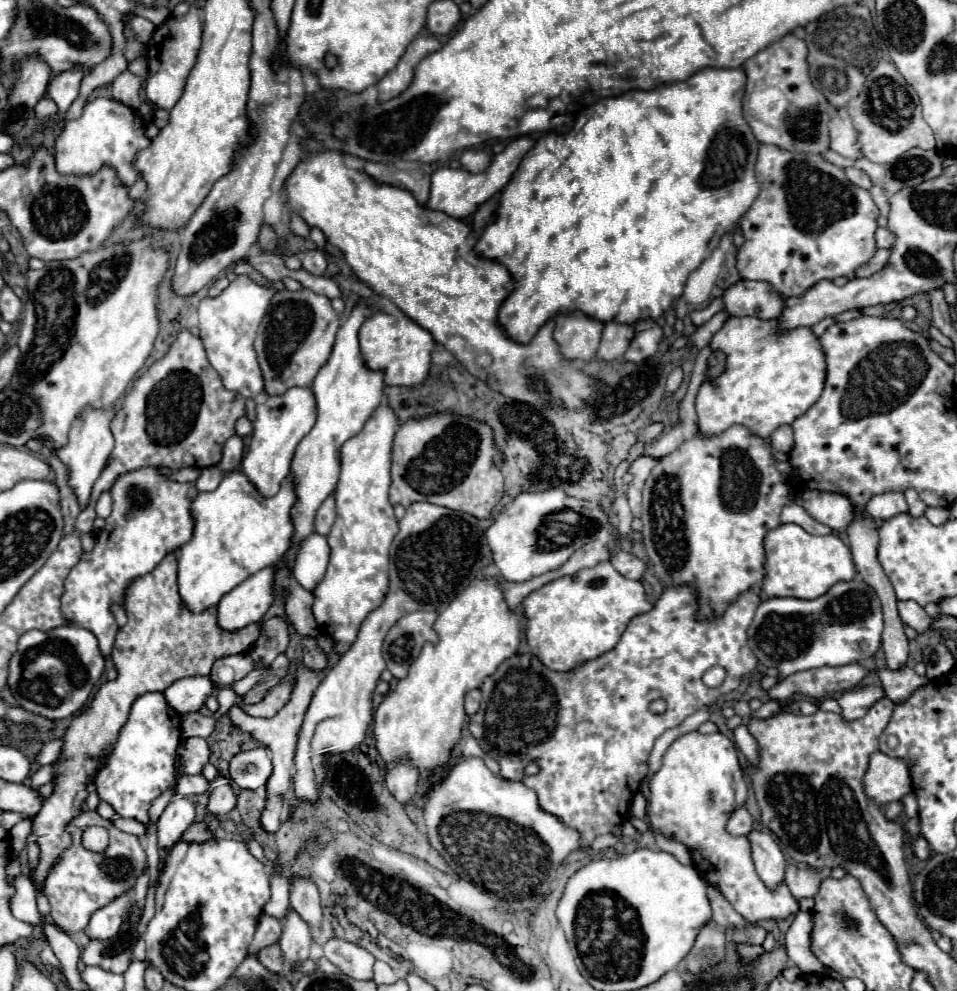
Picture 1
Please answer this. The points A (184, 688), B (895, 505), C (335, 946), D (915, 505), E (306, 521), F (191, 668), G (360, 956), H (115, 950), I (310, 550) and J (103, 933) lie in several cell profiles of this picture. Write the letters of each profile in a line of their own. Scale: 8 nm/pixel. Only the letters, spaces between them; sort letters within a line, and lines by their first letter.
A
B
C G
D
E
F
H
I
J

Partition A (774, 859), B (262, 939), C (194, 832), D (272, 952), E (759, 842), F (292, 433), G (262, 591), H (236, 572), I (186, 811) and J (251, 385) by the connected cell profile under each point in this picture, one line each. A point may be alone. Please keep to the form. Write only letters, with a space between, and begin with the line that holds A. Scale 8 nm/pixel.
A E
B
C
D
F
G
H
I
J

